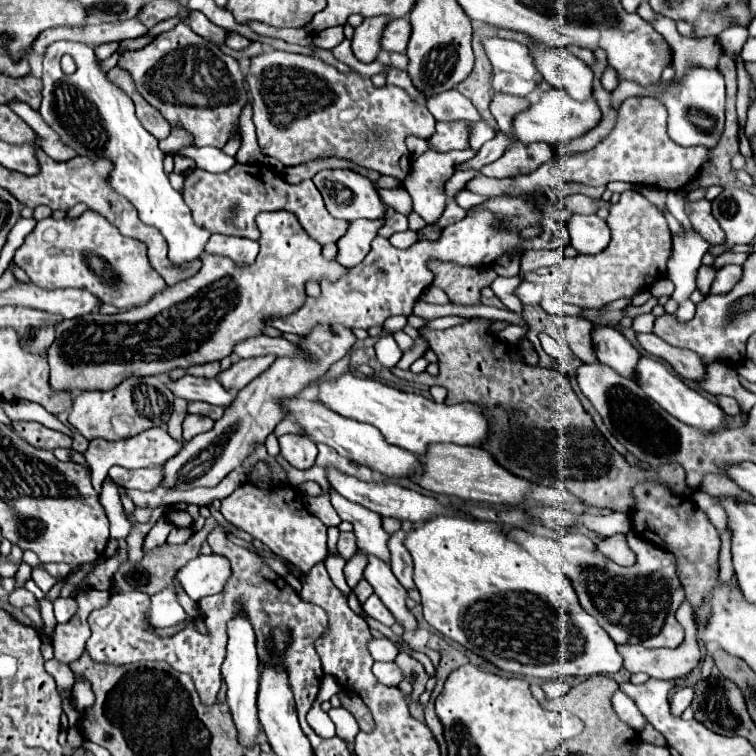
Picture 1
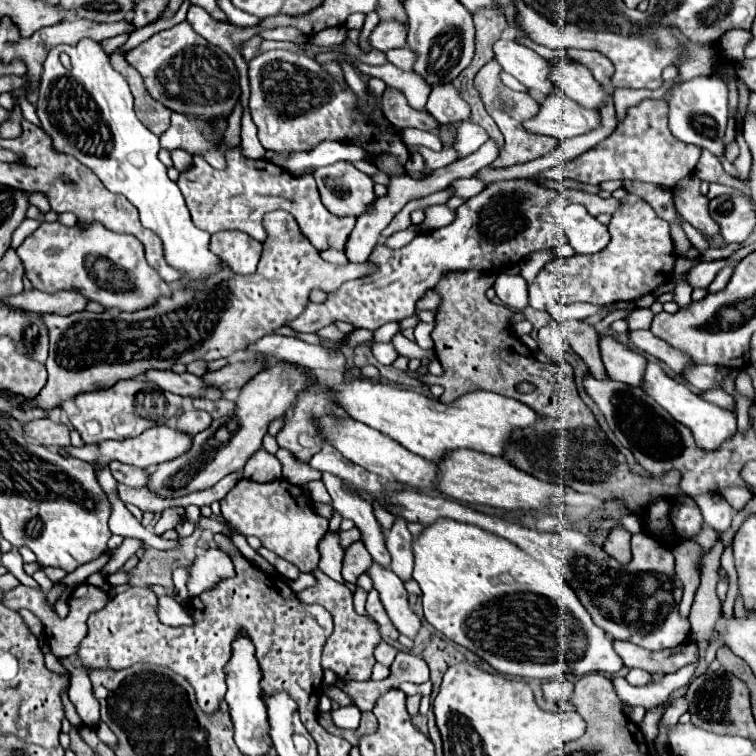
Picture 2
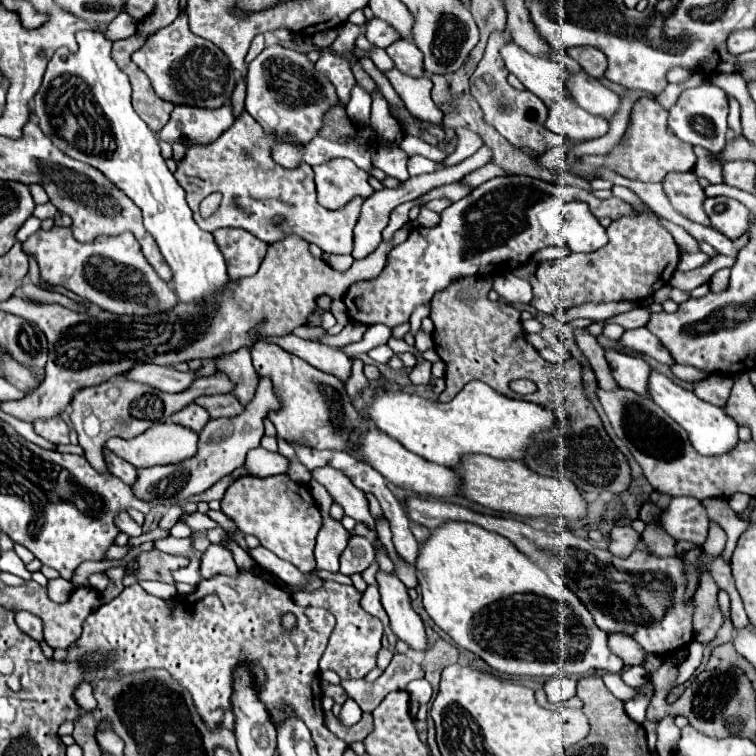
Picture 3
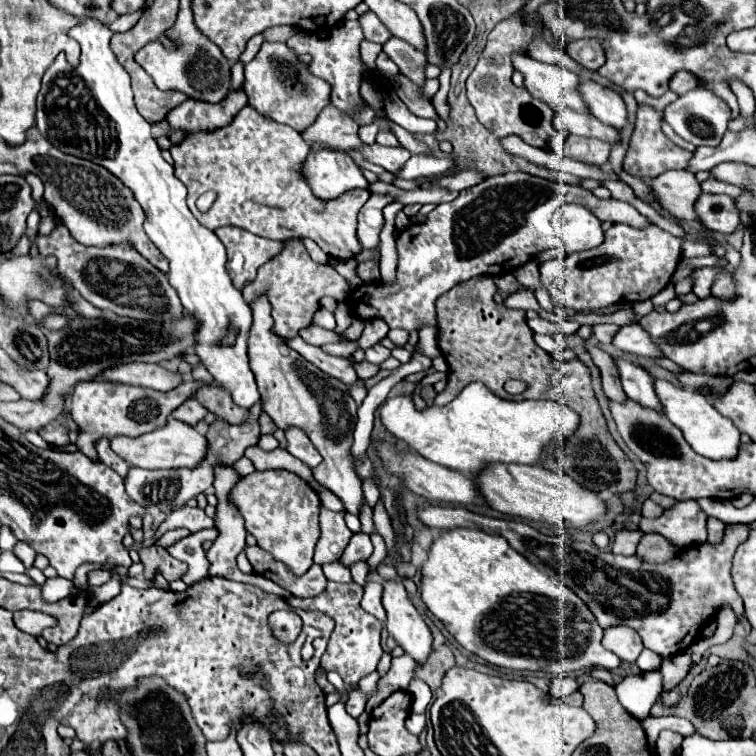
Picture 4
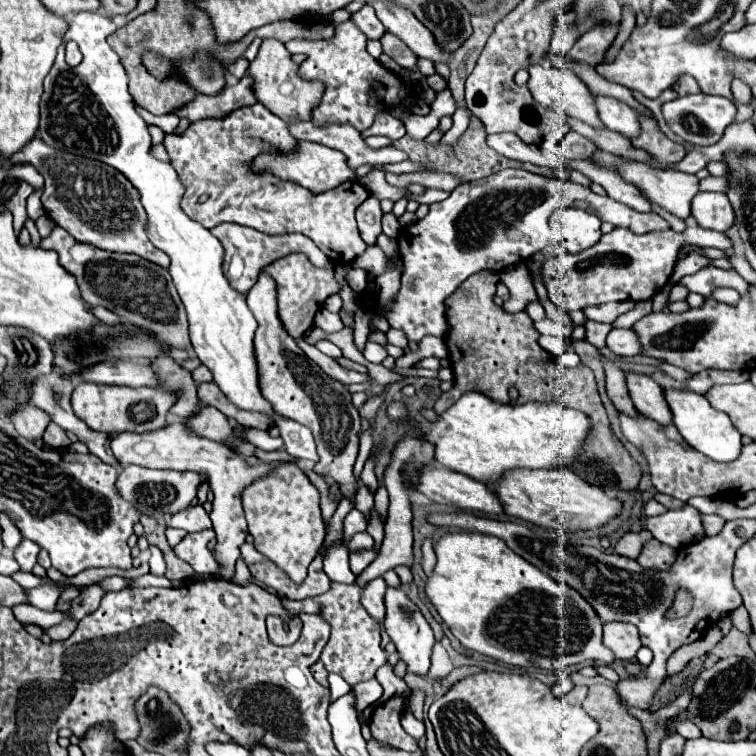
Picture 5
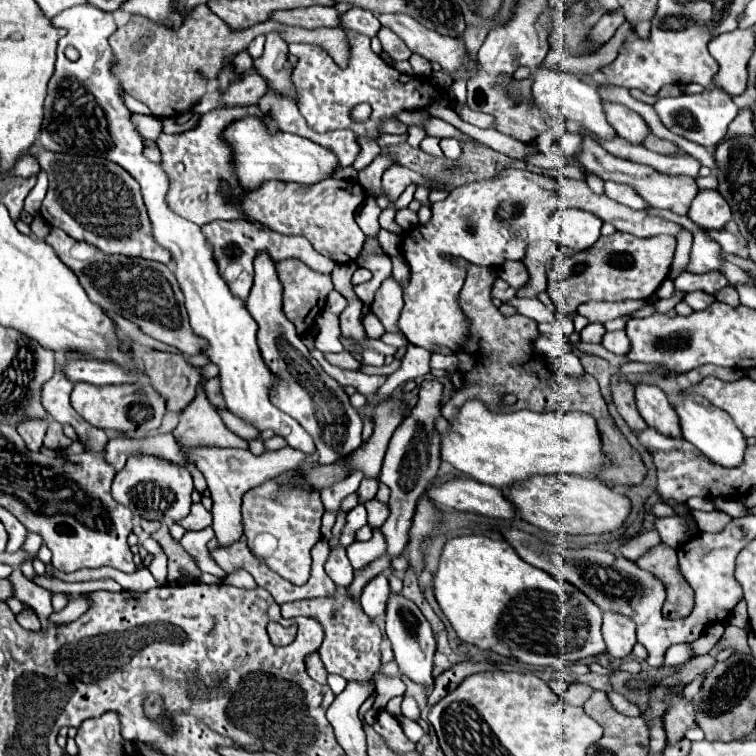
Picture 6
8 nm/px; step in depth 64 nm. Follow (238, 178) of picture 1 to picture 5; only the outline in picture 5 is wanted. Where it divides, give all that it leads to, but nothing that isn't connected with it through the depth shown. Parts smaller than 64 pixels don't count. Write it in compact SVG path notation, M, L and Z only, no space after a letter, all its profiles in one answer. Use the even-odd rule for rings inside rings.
M262 104L238 108L224 120L210 118L194 122L182 136L168 134L164 138L172 166L186 186L182 208L192 220L198 220L204 228L234 222L270 236L300 232L314 240L332 264L350 264L366 250L354 218L356 208L370 196L362 184L342 184L332 192L312 194L300 184L282 180L270 172L252 170L252 160L258 154L288 154L296 144L298 140L290 134L288 124L272 116ZM200 192L210 194L206 204L198 204Z

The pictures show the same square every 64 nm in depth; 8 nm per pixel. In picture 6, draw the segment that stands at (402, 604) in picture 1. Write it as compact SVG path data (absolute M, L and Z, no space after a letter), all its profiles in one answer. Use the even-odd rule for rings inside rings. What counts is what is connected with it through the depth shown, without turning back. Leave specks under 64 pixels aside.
M390 594L388 606L386 606L386 636L392 642L392 650L396 656L396 662L400 666L400 672L406 674L410 680L424 684L426 688L432 688L432 660L436 652L436 640L434 632L428 624L428 620L422 616L420 608L404 598L402 594Z

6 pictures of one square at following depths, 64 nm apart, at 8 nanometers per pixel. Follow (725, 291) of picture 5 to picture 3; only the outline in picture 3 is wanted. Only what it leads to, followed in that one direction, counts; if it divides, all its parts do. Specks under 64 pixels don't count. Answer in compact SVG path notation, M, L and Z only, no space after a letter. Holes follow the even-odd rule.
M728 268L718 270L718 272L712 276L712 280L710 280L710 290L712 290L712 292L724 290L724 288L728 286L728 278L730 278L730 270L728 270Z

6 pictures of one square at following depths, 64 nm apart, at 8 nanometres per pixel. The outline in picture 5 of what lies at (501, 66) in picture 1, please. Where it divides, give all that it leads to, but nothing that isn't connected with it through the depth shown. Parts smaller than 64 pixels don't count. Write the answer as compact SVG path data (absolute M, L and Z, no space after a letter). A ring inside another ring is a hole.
M528 64L526 70L530 74L528 90L540 104L544 104L546 108L550 108L550 110L554 110L558 114L576 116L578 120L584 120L586 124L592 124L594 128L602 128L600 118L596 116L594 98L592 98L588 86L572 70L562 70L562 68L556 68L556 66L544 68L542 64Z

